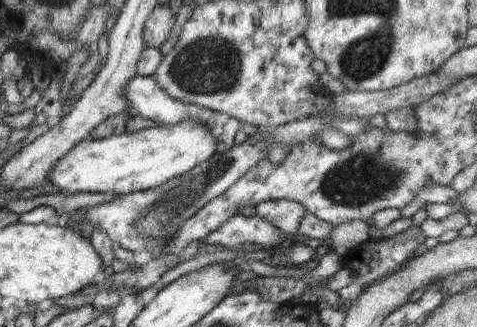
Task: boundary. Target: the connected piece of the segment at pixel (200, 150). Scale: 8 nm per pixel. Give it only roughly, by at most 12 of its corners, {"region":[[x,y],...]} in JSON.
{"region":[[196,119],[80,141],[66,194],[160,186],[221,149]]}

